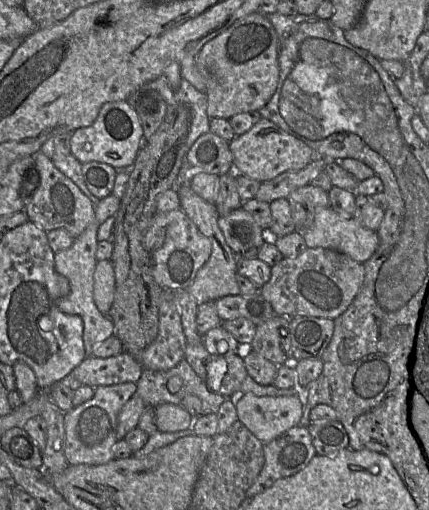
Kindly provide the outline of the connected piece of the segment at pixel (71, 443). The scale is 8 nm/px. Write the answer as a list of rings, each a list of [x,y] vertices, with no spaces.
[[[125,382],[95,388],[94,396],[64,413],[65,450],[69,465],[103,465],[115,459],[118,416],[124,405],[137,392],[137,384]]]

